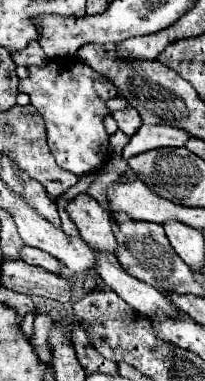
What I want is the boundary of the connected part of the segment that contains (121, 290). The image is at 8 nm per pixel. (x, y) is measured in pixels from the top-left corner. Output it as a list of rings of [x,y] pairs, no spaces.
[[[93,249],[93,255],[97,255],[97,275],[105,281],[105,285],[109,285],[111,291],[115,291],[123,301],[127,301],[135,311],[147,317],[155,315],[159,309],[163,309],[169,317],[179,315],[179,311],[159,289],[127,275],[115,255],[97,249]]]

